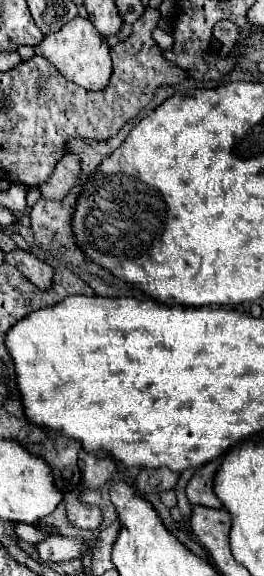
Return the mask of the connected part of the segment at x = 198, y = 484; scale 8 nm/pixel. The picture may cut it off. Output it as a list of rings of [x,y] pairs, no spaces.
[[[208,463],[194,473],[194,477],[186,485],[186,497],[190,499],[190,503],[214,507],[214,509],[222,507],[222,503],[216,499],[216,495],[212,491],[212,479],[214,479],[216,469],[218,469],[216,463]]]

